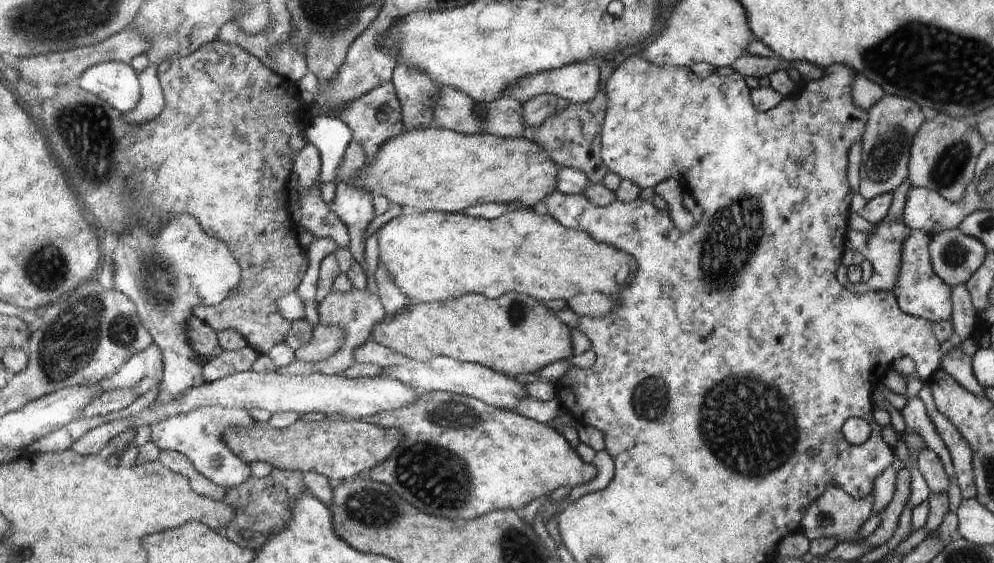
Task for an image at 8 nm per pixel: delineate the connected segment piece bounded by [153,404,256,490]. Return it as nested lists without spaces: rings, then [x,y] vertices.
[[[202,405],[183,413],[164,417],[153,424],[153,441],[160,449],[172,449],[189,456],[197,469],[211,478],[216,484],[228,490],[244,482],[250,474],[250,464],[239,457],[227,443],[225,436],[231,428],[254,428],[253,420],[246,408]]]

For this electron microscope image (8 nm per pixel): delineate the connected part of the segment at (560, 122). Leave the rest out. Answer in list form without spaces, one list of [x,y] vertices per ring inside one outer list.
[[[600,89],[592,101],[568,104],[560,114],[546,118],[534,128],[529,139],[546,150],[552,162],[559,167],[582,171],[591,182],[601,182],[608,169],[601,161],[601,131],[606,117],[606,104],[606,94],[604,89]]]

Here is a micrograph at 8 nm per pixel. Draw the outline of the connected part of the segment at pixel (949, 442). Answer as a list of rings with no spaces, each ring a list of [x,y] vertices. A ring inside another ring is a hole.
[[[922,383],[919,398],[926,408],[929,420],[949,451],[962,498],[976,499],[977,488],[975,487],[975,476],[973,476],[972,448],[970,448],[970,444],[962,438],[962,434],[958,432],[956,426],[944,414],[936,410],[932,392],[926,383]]]

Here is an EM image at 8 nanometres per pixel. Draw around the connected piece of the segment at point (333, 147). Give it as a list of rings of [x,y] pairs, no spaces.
[[[316,115],[306,126],[305,134],[321,156],[318,185],[336,181],[343,154],[353,139],[352,131],[338,118]]]

